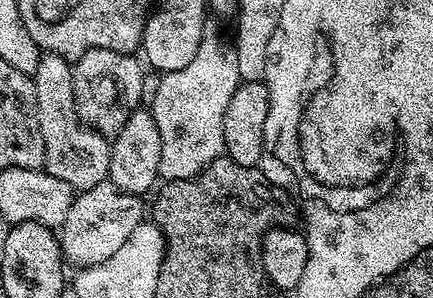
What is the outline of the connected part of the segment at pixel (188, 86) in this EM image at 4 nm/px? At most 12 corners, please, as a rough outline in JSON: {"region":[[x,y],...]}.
{"region":[[207,25],[193,61],[149,104],[159,179],[225,155],[235,52]]}

